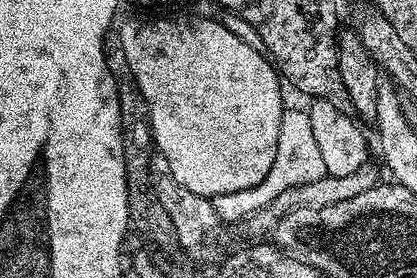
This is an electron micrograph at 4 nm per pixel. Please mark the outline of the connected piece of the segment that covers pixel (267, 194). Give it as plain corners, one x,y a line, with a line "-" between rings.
286,110
280,119
274,162
266,174
266,178
262,178
262,182
258,182
258,186
250,186
250,190
238,190
234,194
214,196
211,197
211,202
216,213
220,215
221,221
243,222
255,212
265,208
275,196
282,194
282,190
290,190
290,186
302,186
306,182
314,182
325,174
322,154
318,151
318,142
314,142
314,130
310,130
310,118
307,111

